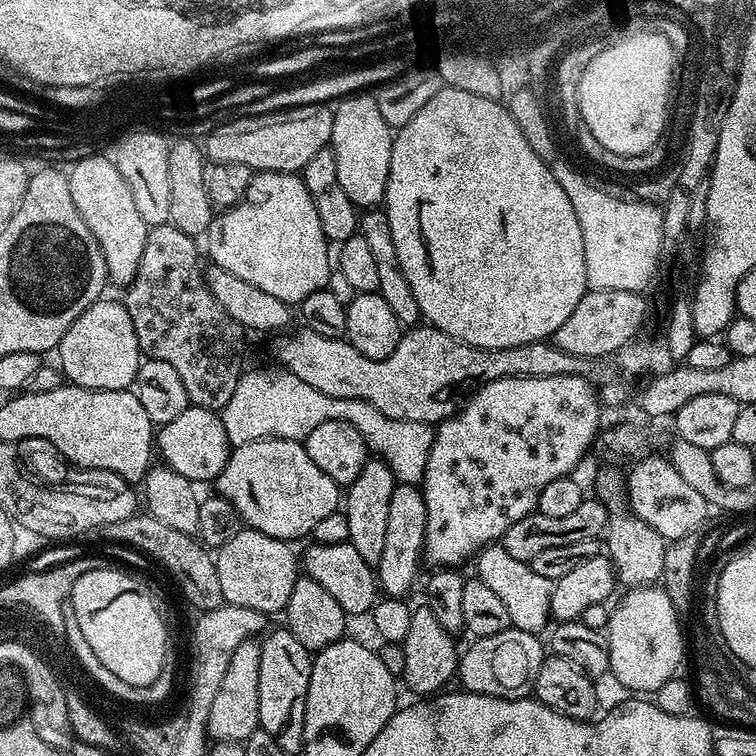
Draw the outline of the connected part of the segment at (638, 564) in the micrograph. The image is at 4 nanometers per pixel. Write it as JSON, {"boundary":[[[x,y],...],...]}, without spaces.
{"boundary":[[[608,472],[604,476],[604,485],[598,492],[598,498],[608,507],[608,526],[606,541],[608,540],[607,555],[616,570],[616,579],[625,589],[643,588],[657,583],[656,579],[664,576],[664,562],[666,559],[666,541],[662,534],[654,527],[642,521],[629,510],[626,499],[626,488],[622,483],[622,476],[616,472]]]}

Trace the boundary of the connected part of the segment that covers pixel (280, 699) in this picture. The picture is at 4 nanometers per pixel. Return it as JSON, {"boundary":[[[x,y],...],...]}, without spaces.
{"boundary":[[[287,630],[270,632],[263,637],[260,644],[260,662],[258,664],[260,728],[278,742],[278,746],[285,754],[299,753],[304,747],[306,694],[310,690],[313,657],[308,648],[302,646],[302,642],[298,642],[298,638],[294,638],[292,632]]]}

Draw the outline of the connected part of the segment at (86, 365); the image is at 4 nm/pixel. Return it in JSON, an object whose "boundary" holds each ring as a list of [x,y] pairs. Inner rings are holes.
{"boundary":[[[101,298],[66,330],[60,339],[58,367],[69,385],[94,390],[128,390],[136,383],[142,363],[138,334],[130,322],[128,307],[119,299]]]}

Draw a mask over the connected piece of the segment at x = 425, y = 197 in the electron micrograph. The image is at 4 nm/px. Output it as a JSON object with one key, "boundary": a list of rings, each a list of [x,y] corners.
{"boundary":[[[444,87],[406,126],[402,126],[392,137],[390,154],[390,174],[386,182],[386,194],[382,210],[390,222],[390,234],[394,234],[394,250],[398,250],[398,262],[406,282],[418,298],[420,315],[431,327],[450,334],[455,340],[466,342],[475,348],[513,348],[523,344],[547,341],[555,337],[558,326],[574,314],[574,306],[589,291],[586,278],[586,254],[582,242],[582,226],[578,226],[578,214],[566,198],[566,190],[558,186],[551,167],[526,142],[518,122],[500,100],[478,98],[478,94],[466,94],[466,90]]]}

